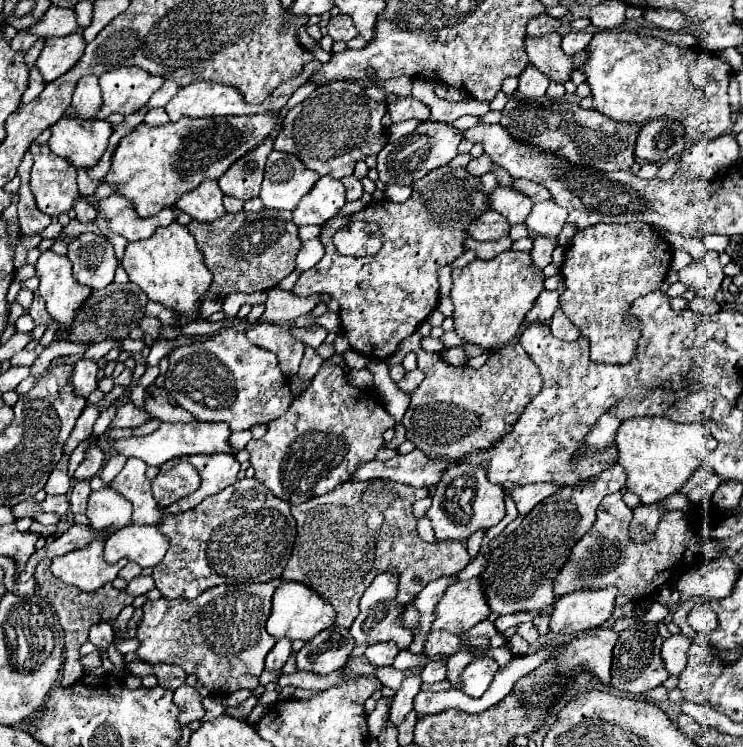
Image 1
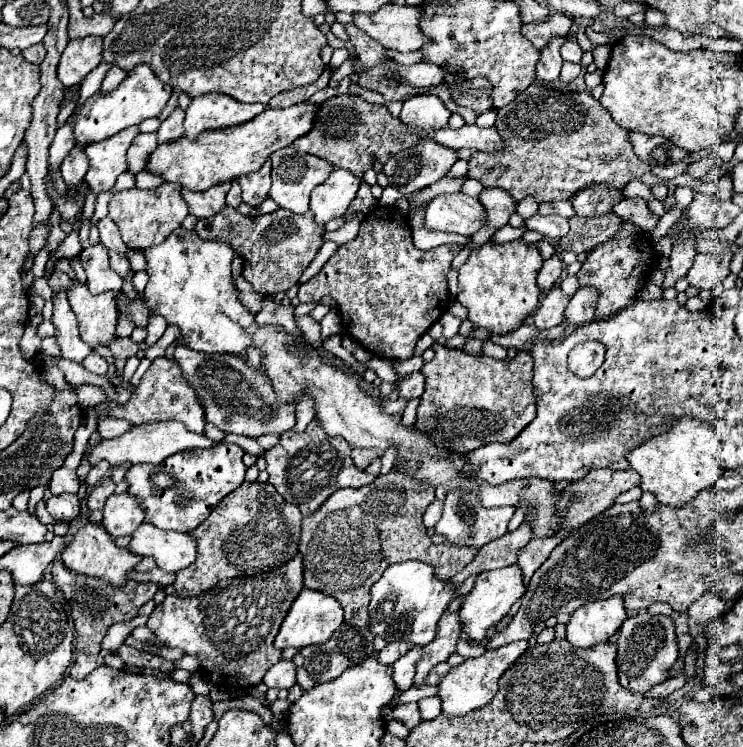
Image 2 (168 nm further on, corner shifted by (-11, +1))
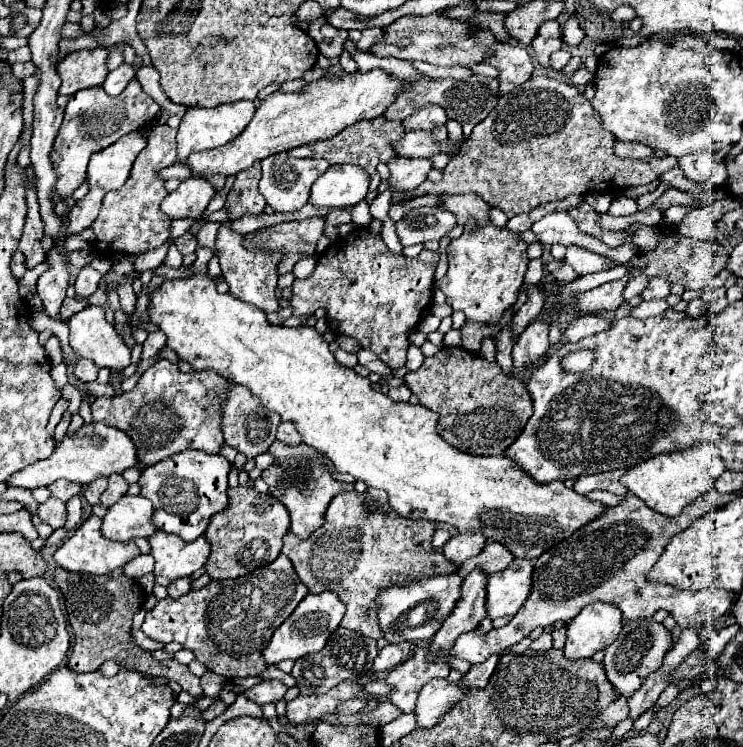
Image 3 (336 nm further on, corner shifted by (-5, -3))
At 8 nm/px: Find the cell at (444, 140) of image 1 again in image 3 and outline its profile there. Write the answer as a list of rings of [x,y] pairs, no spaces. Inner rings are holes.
[[[396,156],[394,160],[390,160],[388,168],[390,168],[390,178],[388,178],[390,190],[410,192],[426,180],[428,172],[432,170],[432,160]]]

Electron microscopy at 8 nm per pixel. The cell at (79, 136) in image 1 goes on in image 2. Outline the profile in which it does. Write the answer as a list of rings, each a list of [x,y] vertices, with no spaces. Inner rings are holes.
[[[132,126],[108,140],[102,140],[102,142],[96,142],[96,144],[84,148],[84,152],[90,160],[90,168],[88,168],[84,180],[88,182],[88,186],[94,194],[112,190],[116,178],[128,170],[126,150],[130,148],[130,144],[134,142],[134,138],[138,134],[140,134],[140,128]]]

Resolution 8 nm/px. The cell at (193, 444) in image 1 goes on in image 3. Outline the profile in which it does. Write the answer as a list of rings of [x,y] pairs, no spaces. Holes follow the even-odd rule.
[[[92,422],[92,424],[84,424],[74,436],[70,436],[70,438],[66,436],[64,442],[60,442],[56,446],[56,450],[52,452],[50,458],[38,460],[34,464],[22,468],[14,476],[10,476],[10,480],[6,480],[6,484],[34,490],[38,486],[48,486],[48,484],[56,482],[58,478],[64,478],[68,482],[86,486],[96,476],[122,474],[124,470],[132,468],[132,466],[138,466],[138,450],[134,448],[134,442],[130,442],[130,438],[118,428],[106,426],[102,422]]]

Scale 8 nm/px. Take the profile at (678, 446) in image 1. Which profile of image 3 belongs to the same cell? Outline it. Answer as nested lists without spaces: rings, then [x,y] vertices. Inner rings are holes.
[[[702,440],[702,444],[696,444],[694,448],[686,448],[684,452],[658,454],[658,456],[652,456],[650,460],[644,460],[628,468],[626,474],[620,478],[620,482],[632,494],[644,500],[652,510],[666,516],[678,516],[682,508],[692,500],[696,500],[700,494],[704,494],[724,470],[726,466],[718,456],[716,446]]]

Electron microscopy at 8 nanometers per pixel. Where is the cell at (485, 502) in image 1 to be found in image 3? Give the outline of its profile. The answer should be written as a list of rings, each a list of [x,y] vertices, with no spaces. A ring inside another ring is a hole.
[[[460,532],[456,536],[450,536],[450,540],[444,544],[444,554],[448,560],[460,566],[466,558],[480,554],[484,546],[486,536],[482,536],[482,532]]]

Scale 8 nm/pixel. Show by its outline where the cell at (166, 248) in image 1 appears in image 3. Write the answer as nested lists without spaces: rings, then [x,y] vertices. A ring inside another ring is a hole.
[[[196,248],[196,260],[188,266],[192,276],[176,280],[164,278],[164,282],[150,294],[150,322],[166,334],[166,344],[180,358],[190,362],[194,370],[214,370],[220,372],[220,376],[246,386],[262,400],[262,406],[278,412],[282,420],[298,424],[296,428],[302,434],[302,442],[326,454],[338,472],[364,480],[372,488],[386,490],[390,506],[398,514],[406,518],[442,520],[458,530],[478,528],[488,538],[504,544],[516,558],[538,558],[542,552],[602,514],[604,504],[580,496],[572,488],[566,488],[564,482],[538,484],[526,472],[510,464],[508,458],[504,460],[504,456],[472,456],[452,448],[436,434],[436,412],[430,412],[420,404],[392,402],[386,394],[372,390],[368,378],[362,378],[352,368],[336,362],[328,344],[312,326],[274,326],[266,320],[262,310],[254,308],[254,304],[216,292],[216,284],[208,272],[208,260],[212,256],[212,250]]]

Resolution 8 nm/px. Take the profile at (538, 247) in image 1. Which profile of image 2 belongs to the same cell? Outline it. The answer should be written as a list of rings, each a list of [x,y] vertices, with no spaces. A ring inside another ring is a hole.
[[[554,254],[550,260],[544,262],[544,266],[542,266],[540,274],[538,274],[540,292],[546,294],[554,286],[554,282],[560,278],[560,274],[562,274],[562,260],[560,260],[558,254]]]

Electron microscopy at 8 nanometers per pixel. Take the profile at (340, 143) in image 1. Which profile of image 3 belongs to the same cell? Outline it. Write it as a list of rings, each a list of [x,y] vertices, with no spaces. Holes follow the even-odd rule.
[[[374,118],[374,120],[360,120],[358,124],[352,124],[346,128],[346,132],[340,132],[332,140],[318,140],[314,144],[294,148],[288,154],[292,158],[324,158],[330,164],[356,164],[364,168],[370,177],[369,190],[375,191],[381,183],[381,178],[376,170],[380,162],[388,164],[396,152],[394,152],[394,142],[398,142],[406,134],[402,122],[388,122],[384,118]]]

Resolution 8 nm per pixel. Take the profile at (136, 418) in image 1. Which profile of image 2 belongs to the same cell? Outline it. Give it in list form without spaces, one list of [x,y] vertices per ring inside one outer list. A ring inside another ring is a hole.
[[[166,356],[156,358],[152,362],[152,366],[146,370],[146,374],[142,376],[140,384],[136,386],[136,390],[132,392],[130,400],[126,404],[118,404],[112,406],[108,410],[110,418],[122,418],[128,420],[130,424],[142,424],[142,422],[162,422],[162,420],[178,420],[182,422],[190,432],[196,434],[204,434],[204,426],[206,426],[206,418],[204,418],[204,408],[198,400],[196,390],[188,384],[188,380],[184,378],[180,366],[176,364],[176,360],[170,360]]]

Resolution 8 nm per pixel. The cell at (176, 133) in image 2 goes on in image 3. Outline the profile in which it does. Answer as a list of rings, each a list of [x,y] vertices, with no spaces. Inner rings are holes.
[[[168,124],[154,126],[152,134],[148,136],[148,144],[138,154],[126,184],[120,190],[108,192],[102,200],[102,210],[92,224],[92,230],[96,234],[96,242],[94,242],[96,250],[104,246],[106,250],[144,254],[148,250],[156,250],[170,238],[172,218],[168,218],[160,210],[160,202],[164,200],[164,196],[168,196],[168,192],[164,190],[164,180],[154,176],[154,172],[160,170],[162,166],[172,166],[176,162],[176,150],[178,150],[176,130],[170,128]]]

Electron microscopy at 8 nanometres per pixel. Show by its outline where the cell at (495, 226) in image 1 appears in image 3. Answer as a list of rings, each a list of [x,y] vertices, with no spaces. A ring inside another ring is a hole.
[[[424,206],[408,212],[408,218],[396,222],[396,232],[402,246],[440,240],[456,226],[456,216],[440,206]]]

